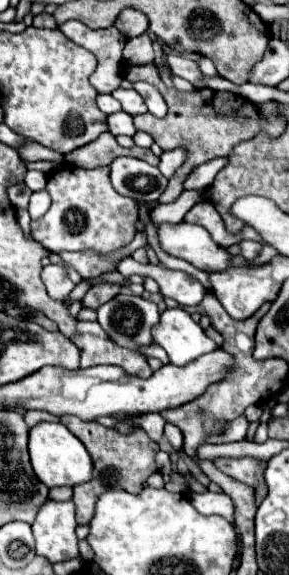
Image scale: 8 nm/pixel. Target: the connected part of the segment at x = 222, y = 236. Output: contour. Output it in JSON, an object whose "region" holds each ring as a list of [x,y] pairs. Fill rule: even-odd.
{"region":[[[209,201],[197,203],[191,211],[187,211],[185,221],[187,223],[197,223],[197,225],[205,227],[211,233],[213,241],[217,245],[225,247],[225,249],[231,247],[231,245],[235,245],[235,243],[239,243],[239,241],[243,241],[243,239],[259,239],[259,235],[255,231],[251,231],[251,227],[243,227],[239,233],[227,231],[227,227],[225,227],[219,211]]]}

